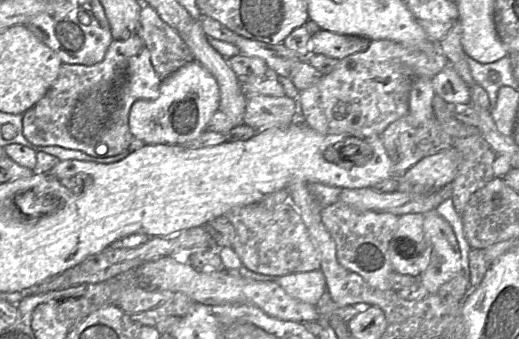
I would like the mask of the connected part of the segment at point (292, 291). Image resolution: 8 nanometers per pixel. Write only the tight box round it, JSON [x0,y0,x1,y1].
[274,270,326,305]

